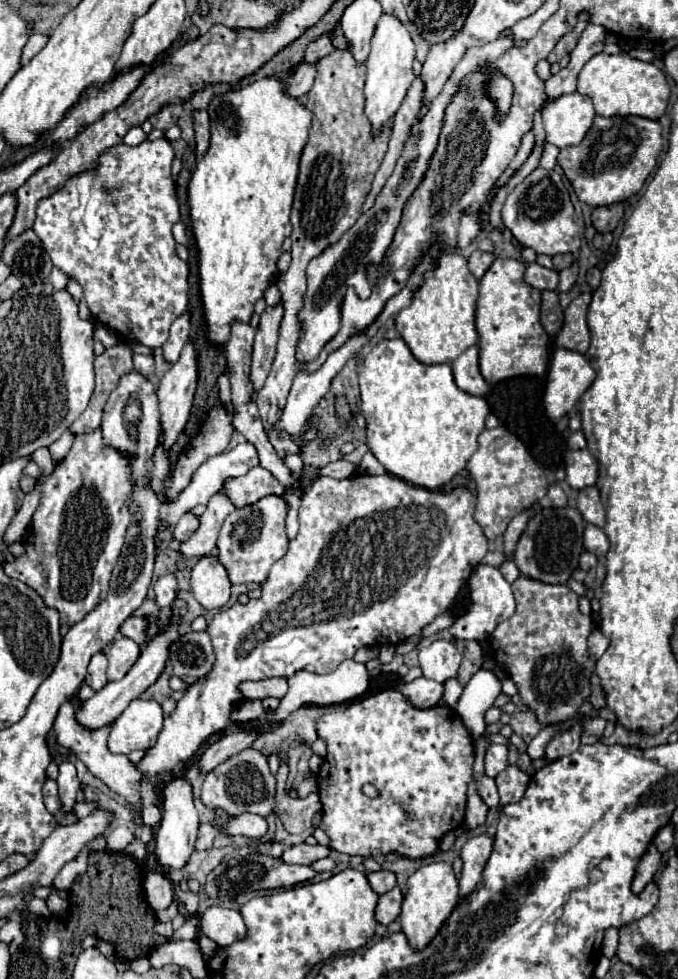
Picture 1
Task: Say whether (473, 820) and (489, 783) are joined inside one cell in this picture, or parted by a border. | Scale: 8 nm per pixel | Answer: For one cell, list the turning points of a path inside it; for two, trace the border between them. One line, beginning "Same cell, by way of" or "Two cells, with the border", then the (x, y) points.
Two cells, with the border (476, 781), (477, 792), (479, 793), (479, 796), (483, 799), (483, 802), (485, 802), (485, 804), (491, 809), (491, 811)

